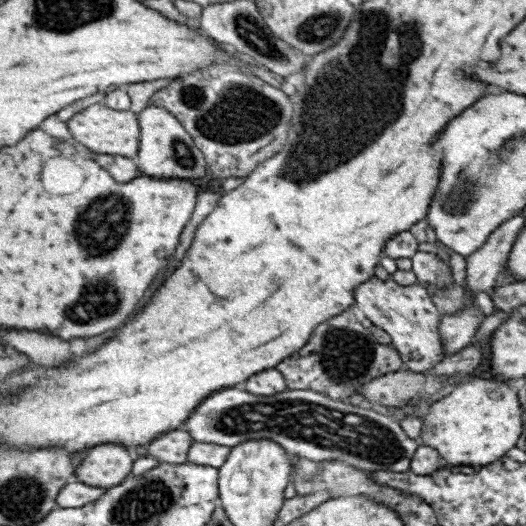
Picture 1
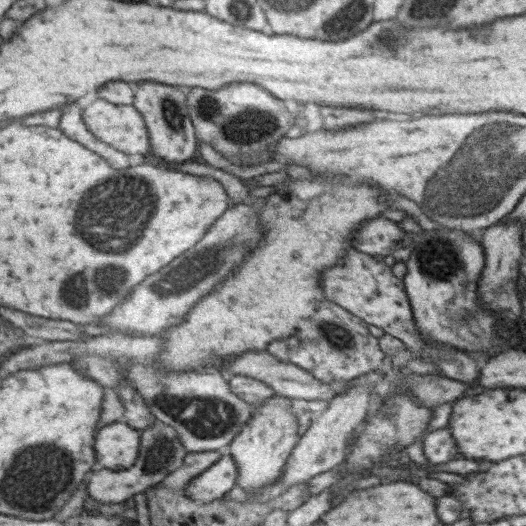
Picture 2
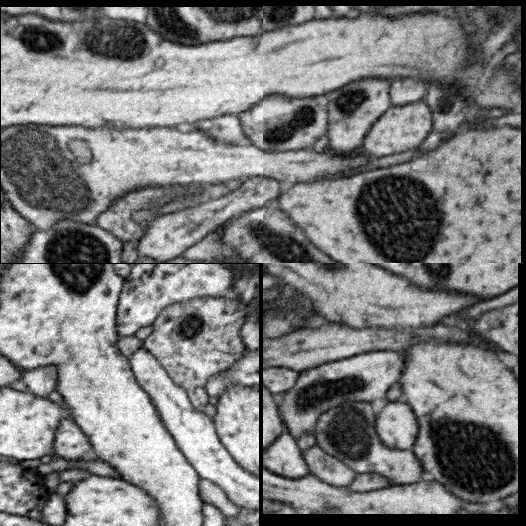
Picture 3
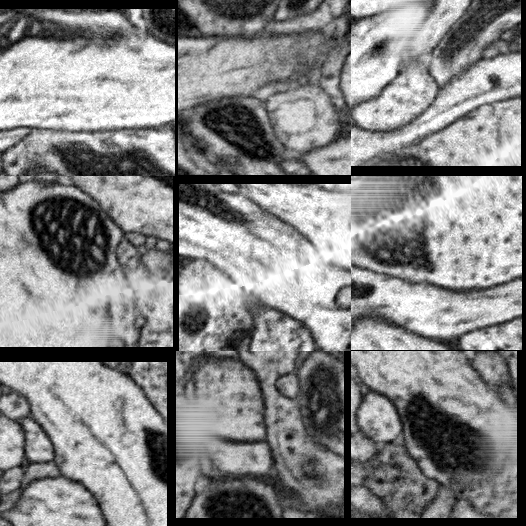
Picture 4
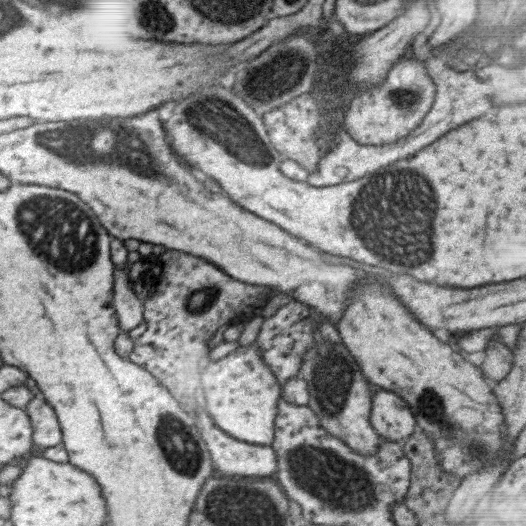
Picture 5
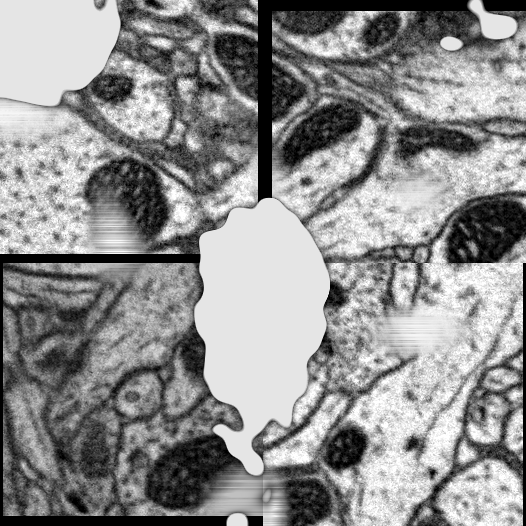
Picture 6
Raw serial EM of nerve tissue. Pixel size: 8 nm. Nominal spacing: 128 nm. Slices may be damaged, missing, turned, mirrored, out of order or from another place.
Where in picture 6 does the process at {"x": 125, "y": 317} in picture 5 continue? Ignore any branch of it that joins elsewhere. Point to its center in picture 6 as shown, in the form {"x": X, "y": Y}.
{"x": 405, "y": 278}

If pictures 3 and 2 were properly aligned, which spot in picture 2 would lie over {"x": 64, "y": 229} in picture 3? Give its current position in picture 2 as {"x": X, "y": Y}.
{"x": 461, "y": 222}

